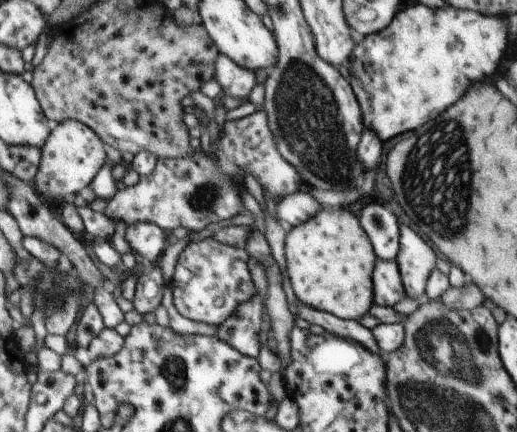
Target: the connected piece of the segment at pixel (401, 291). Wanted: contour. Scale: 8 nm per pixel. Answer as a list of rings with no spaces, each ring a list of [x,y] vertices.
[[[378,259],[372,274],[372,281],[375,305],[393,307],[406,296],[401,273],[395,259]]]

